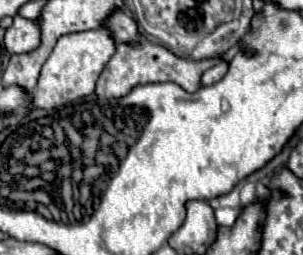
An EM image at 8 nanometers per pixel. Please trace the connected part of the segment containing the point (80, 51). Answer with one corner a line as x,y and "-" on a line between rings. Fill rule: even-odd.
106,28
74,32
74,34
62,36
58,40
58,44
54,46
50,58
42,66
38,86
32,92
34,106
52,110
52,108
60,108
68,102
74,102
78,98
92,94
94,84
96,84
98,76
102,74
102,68
106,68
106,60
110,60
110,56
114,56
114,48
116,48
116,40
114,40
114,36
110,36
110,32
106,32

